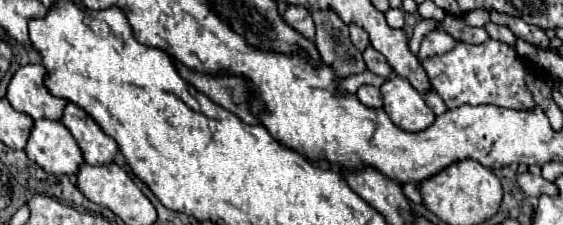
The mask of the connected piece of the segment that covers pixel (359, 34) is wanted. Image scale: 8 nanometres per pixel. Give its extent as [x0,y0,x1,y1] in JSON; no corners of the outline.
[350,25,370,51]

